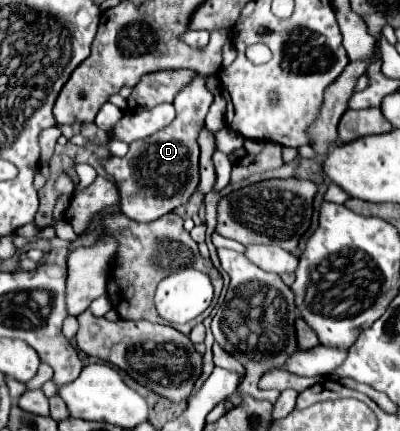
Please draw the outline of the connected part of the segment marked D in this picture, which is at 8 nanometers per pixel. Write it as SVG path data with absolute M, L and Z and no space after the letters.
M199 75L191 85L187 85L175 97L173 105L177 117L165 129L135 141L129 145L125 157L107 157L101 161L103 169L113 177L119 189L119 209L133 221L153 221L165 213L187 205L191 195L199 185L199 145L197 133L199 125L205 121L205 115L213 103L211 91L205 87L203 75Z

